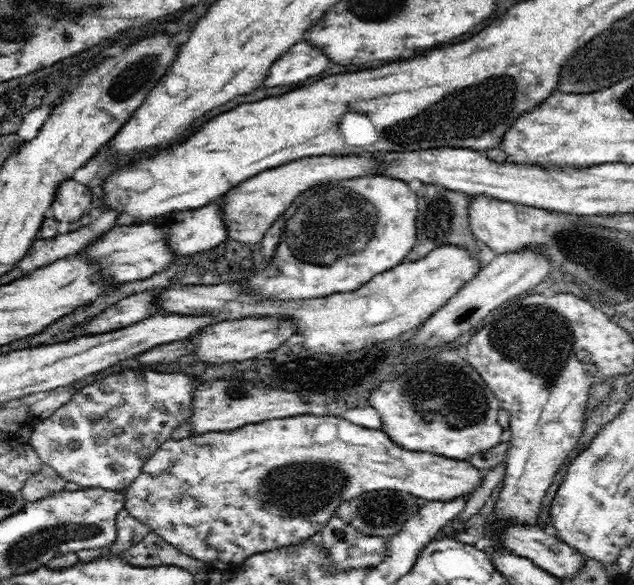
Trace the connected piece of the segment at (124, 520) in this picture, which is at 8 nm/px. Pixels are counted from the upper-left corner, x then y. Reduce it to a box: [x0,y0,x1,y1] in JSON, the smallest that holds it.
[76,508,150,561]

